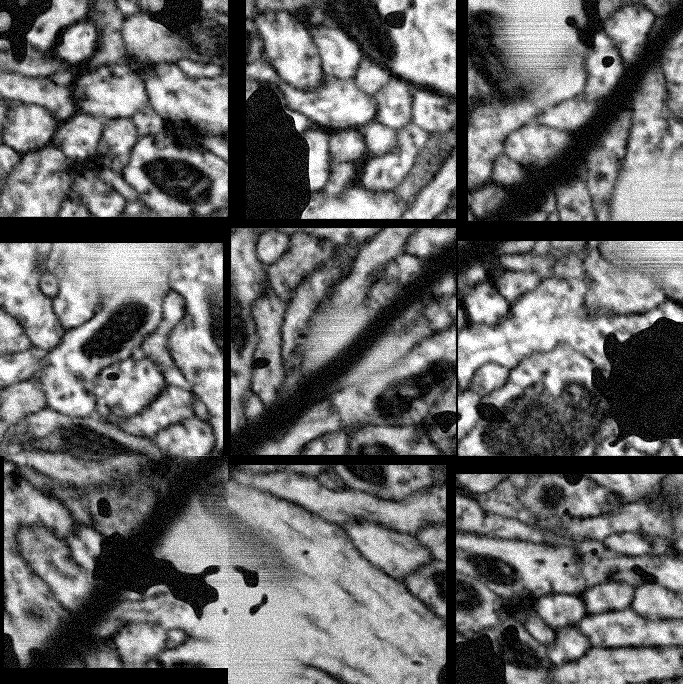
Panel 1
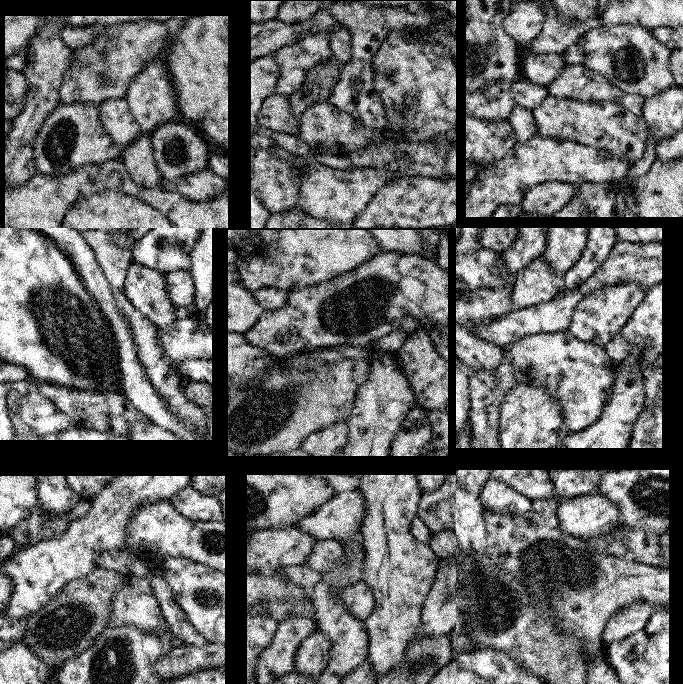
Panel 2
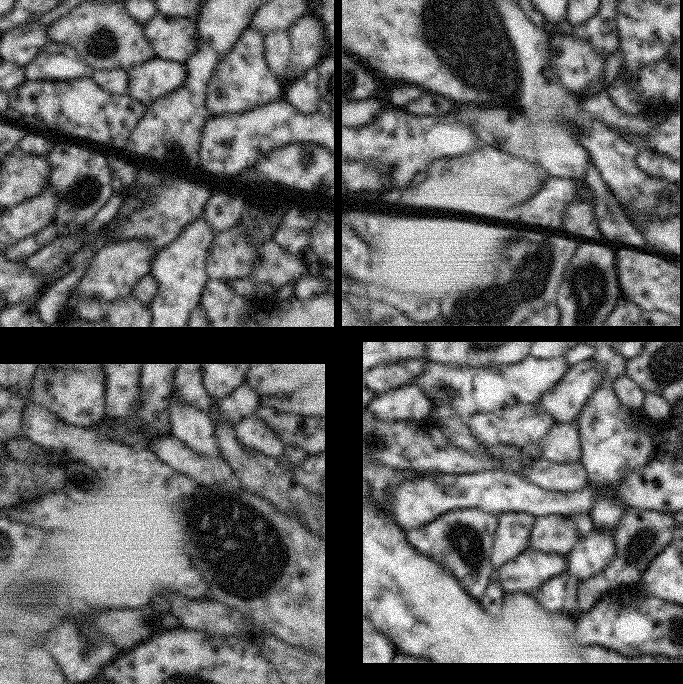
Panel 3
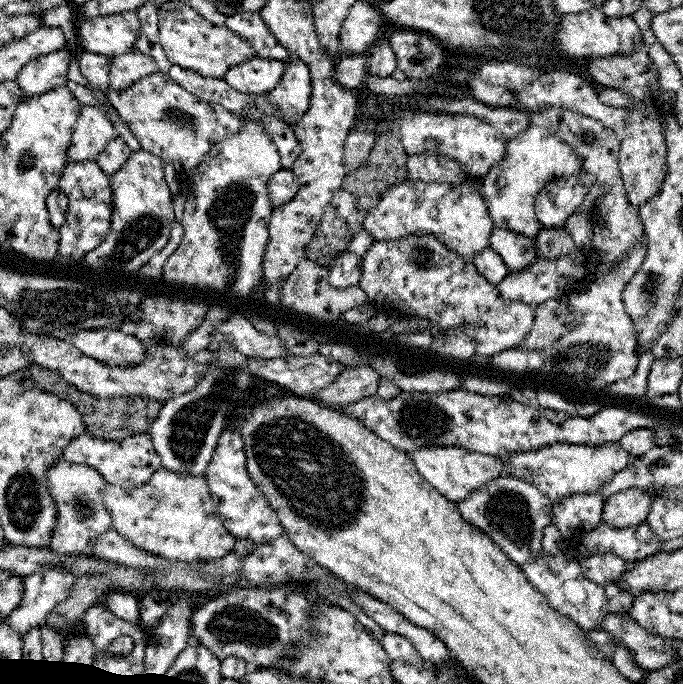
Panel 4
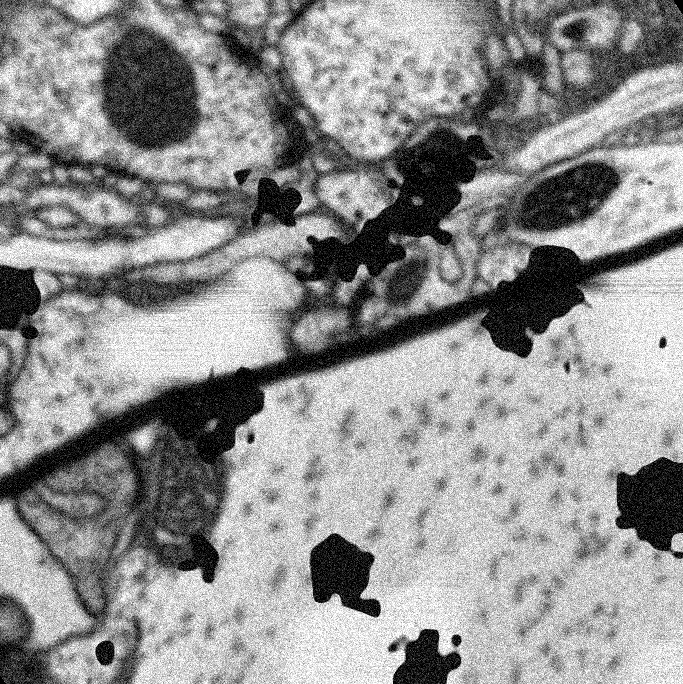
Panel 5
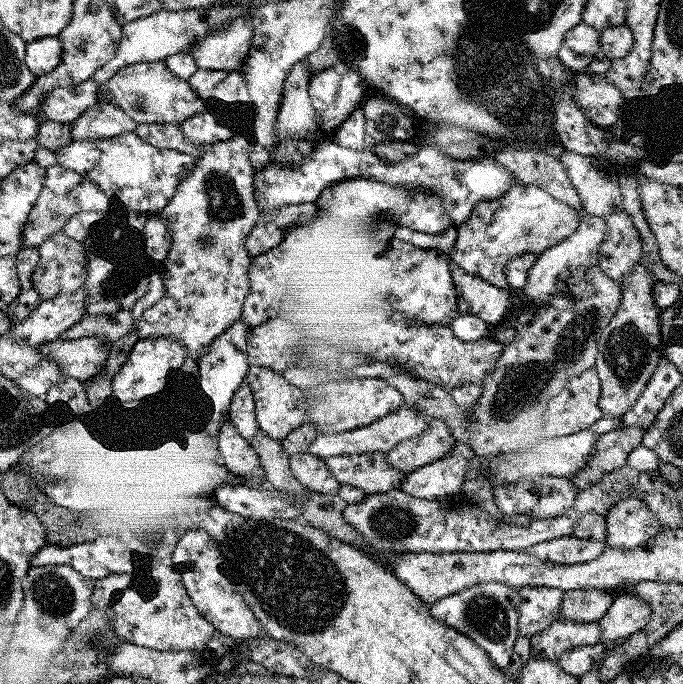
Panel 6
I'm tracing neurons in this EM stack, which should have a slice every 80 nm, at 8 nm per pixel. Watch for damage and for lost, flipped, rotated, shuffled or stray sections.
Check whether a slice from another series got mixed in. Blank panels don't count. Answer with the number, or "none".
5

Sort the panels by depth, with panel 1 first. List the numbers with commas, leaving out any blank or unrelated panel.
1, 4, 6, 3, 2

